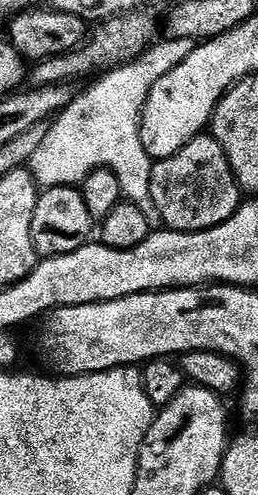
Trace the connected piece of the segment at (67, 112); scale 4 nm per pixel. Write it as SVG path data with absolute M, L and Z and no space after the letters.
M162 38L150 45L141 57L104 72L97 79L99 81L94 80L93 85L78 92L75 100L50 124L46 139L27 163L38 186L42 190L64 185L77 187L91 171L111 169L119 175L122 198L130 205L138 205L143 215L156 218L157 208L151 199L154 160L143 147L142 111L151 87L183 63L196 46L197 43L189 39Z

